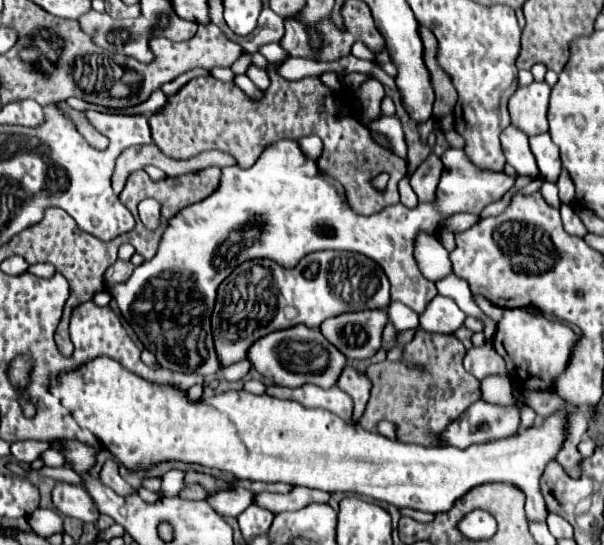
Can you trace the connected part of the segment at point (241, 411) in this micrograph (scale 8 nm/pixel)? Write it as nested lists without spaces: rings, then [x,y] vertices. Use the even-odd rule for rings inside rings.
[[[98,356],[70,372],[60,372],[50,382],[50,394],[70,412],[80,428],[90,430],[98,442],[130,472],[146,472],[160,462],[200,464],[228,472],[238,480],[250,482],[284,482],[290,486],[306,486],[322,492],[354,492],[384,500],[398,508],[414,508],[422,512],[448,512],[458,498],[468,490],[488,484],[504,482],[520,488],[526,496],[526,514],[530,520],[546,520],[546,504],[540,492],[540,476],[548,462],[556,458],[568,434],[568,412],[556,410],[540,424],[526,428],[510,438],[474,444],[466,450],[452,446],[420,446],[404,444],[384,438],[378,432],[368,432],[360,424],[350,424],[336,414],[320,408],[304,408],[292,400],[278,400],[272,396],[254,396],[246,390],[228,390],[212,398],[192,402],[186,392],[170,384],[150,382],[108,356]]]

